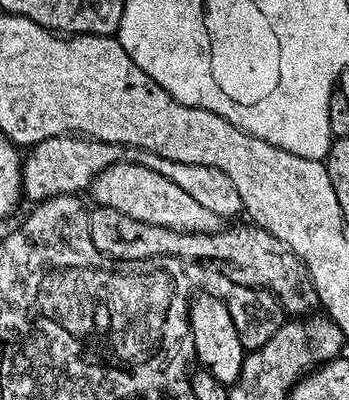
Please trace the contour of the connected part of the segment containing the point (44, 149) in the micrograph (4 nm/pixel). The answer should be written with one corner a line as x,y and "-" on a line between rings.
59,135
37,143
23,156
20,186
25,200
39,201
62,195
84,193
91,188
94,177
112,163
122,159
122,149
82,135

